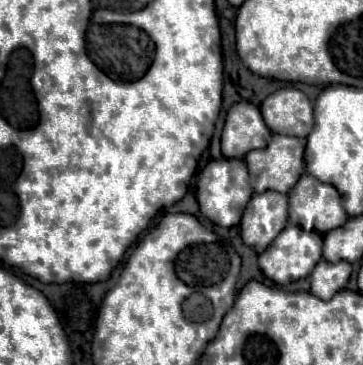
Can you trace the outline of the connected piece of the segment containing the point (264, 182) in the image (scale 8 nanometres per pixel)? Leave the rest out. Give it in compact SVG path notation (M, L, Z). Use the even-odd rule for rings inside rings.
M273 134L267 148L249 152L245 164L251 174L253 190L275 190L287 194L303 174L303 152L305 144L301 138L281 134Z

